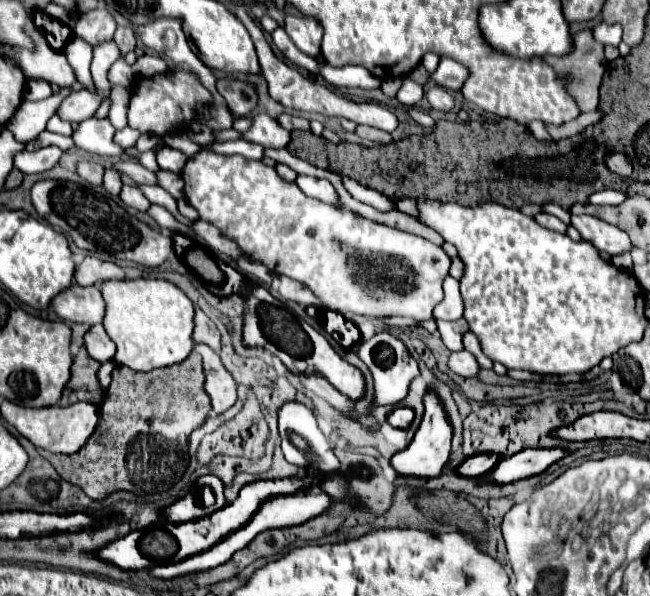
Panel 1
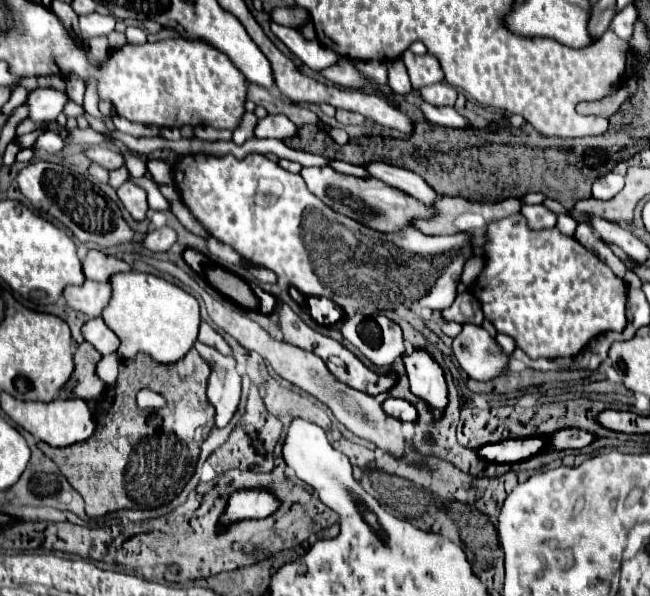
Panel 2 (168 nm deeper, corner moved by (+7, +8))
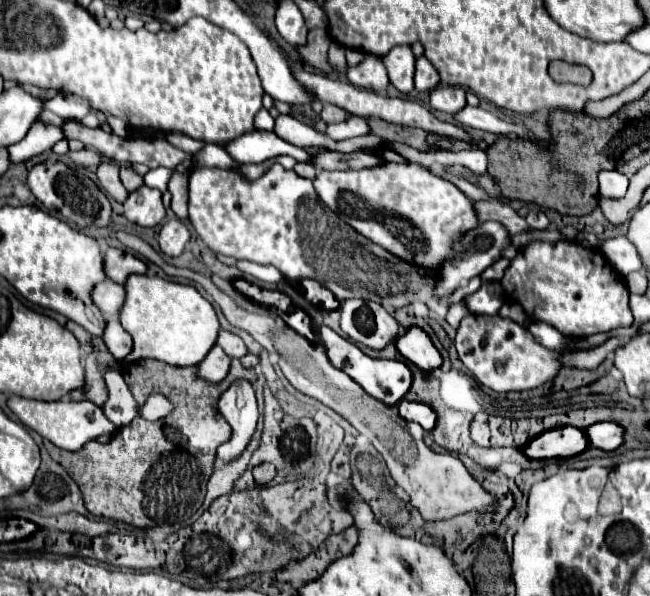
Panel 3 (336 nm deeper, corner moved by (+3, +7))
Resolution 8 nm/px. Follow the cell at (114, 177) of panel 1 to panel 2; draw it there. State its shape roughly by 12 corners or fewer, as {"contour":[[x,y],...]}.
{"contour":[[127,167],[111,171],[111,185],[119,189],[131,175]]}

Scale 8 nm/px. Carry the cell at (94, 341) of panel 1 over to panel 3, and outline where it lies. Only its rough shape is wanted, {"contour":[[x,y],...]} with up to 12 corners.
{"contour":[[119,316],[105,318],[103,342],[119,362],[131,352],[131,336]]}

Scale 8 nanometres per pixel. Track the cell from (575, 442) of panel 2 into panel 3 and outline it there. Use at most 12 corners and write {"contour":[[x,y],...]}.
{"contour":[[615,422],[593,424],[585,430],[591,446],[619,448],[623,428]]}

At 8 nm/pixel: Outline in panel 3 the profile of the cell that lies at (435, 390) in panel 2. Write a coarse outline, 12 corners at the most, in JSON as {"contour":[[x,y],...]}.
{"contour":[[409,328],[395,346],[425,376],[443,358],[421,328]]}

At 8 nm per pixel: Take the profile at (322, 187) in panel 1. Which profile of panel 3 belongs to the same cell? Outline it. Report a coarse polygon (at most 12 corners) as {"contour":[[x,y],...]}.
{"contour":[[413,162],[317,172],[359,234],[433,270],[479,224],[463,192]]}

